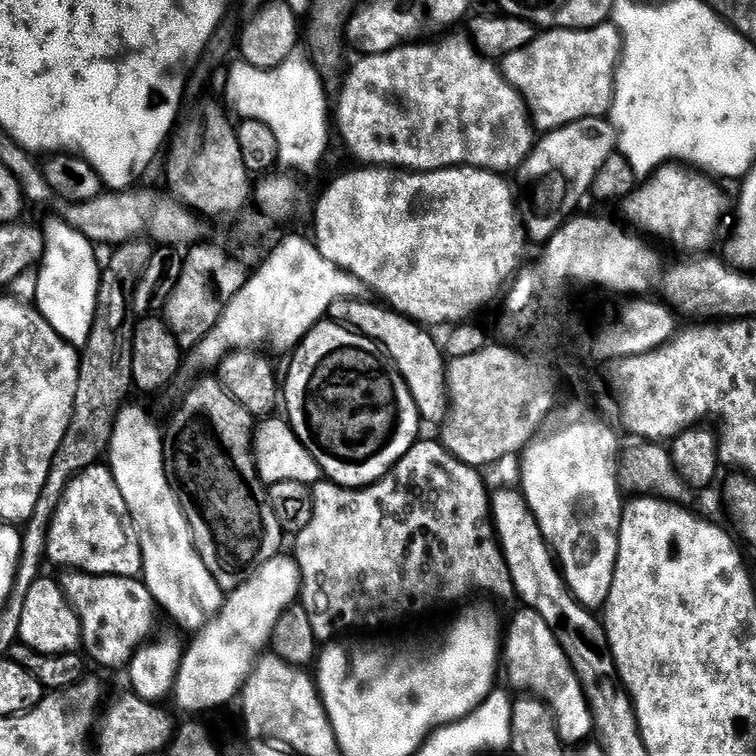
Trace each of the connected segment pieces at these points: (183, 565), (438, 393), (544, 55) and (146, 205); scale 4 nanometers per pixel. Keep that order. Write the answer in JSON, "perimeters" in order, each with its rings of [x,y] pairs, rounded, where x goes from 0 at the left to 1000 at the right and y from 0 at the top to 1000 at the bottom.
{"perimeters":[[[[165,537],[153,552],[153,562],[148,565],[148,579],[143,585],[140,599],[142,618],[148,620],[151,638],[156,638],[156,648],[161,648],[161,664],[168,683],[175,687],[175,701],[188,728],[190,755],[188,766],[198,786],[206,792],[208,800],[217,804],[243,831],[265,833],[282,817],[291,813],[291,803],[299,792],[298,779],[283,770],[283,759],[272,754],[267,738],[254,716],[249,687],[238,672],[238,661],[226,635],[217,624],[217,579],[213,567],[194,561],[188,541]]],[[[443,397],[434,407],[433,422],[446,425],[478,444],[488,444],[503,456],[507,470],[537,505],[556,544],[557,557],[586,557],[593,549],[593,493],[590,472],[583,456],[570,444],[565,433],[501,401],[487,402],[475,397]]],[[[800,29],[786,37],[731,37],[716,41],[690,66],[680,66],[665,75],[664,94],[672,112],[693,134],[705,169],[722,176],[770,156],[799,153],[808,144],[821,73],[823,49],[813,30]]],[[[185,247],[138,254],[111,270],[91,269],[82,280],[83,290],[122,321],[135,325],[157,325],[187,315],[212,325],[258,325],[266,321],[269,312],[265,311],[270,302],[259,280],[221,253],[200,254],[196,249]]]]}

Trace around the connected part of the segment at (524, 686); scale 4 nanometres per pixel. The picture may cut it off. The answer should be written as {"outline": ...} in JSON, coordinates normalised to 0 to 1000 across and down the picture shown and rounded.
{"outline":[[[689,803],[687,808],[688,811],[673,825],[672,821],[669,825],[669,840],[664,847],[665,888],[667,884],[672,888],[673,902],[688,914],[688,918],[713,923],[725,933],[735,951],[735,964],[741,972],[742,984],[747,987],[755,987],[755,984],[762,984],[761,987],[771,985],[784,972],[786,959],[783,956],[783,939],[778,934],[778,925],[772,921],[767,898],[757,888],[754,876],[738,849],[738,844],[733,844],[728,828],[722,828],[720,819],[705,804]]]}

